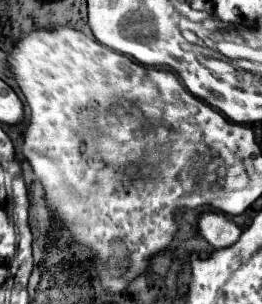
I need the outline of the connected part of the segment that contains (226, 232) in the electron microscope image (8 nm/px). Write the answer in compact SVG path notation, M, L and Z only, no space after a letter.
M202 211L198 215L198 233L214 249L230 247L242 235L240 227L229 216L218 211Z

